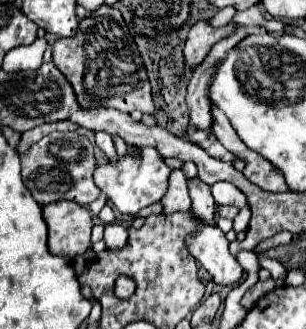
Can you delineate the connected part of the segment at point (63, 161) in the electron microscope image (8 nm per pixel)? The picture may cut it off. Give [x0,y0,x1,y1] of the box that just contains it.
[21,132,101,206]

